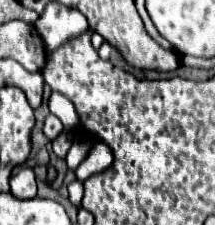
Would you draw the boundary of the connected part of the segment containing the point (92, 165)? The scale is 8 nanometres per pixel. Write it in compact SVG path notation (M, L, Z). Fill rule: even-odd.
M95 143L93 149L89 151L87 159L77 167L75 175L79 181L85 181L87 177L105 171L113 163L113 151L105 143Z

